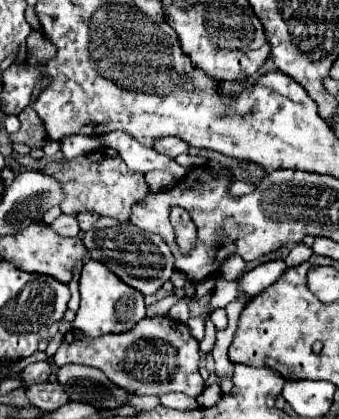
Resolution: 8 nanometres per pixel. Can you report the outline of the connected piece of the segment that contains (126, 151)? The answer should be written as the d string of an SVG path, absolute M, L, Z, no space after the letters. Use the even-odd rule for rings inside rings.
M109 132L109 134L99 136L99 140L103 142L103 146L117 150L131 170L137 170L143 174L147 170L171 170L177 178L187 174L187 170L179 166L173 158L167 158L147 146L141 146L139 142L135 142L135 138L131 138L125 132Z

